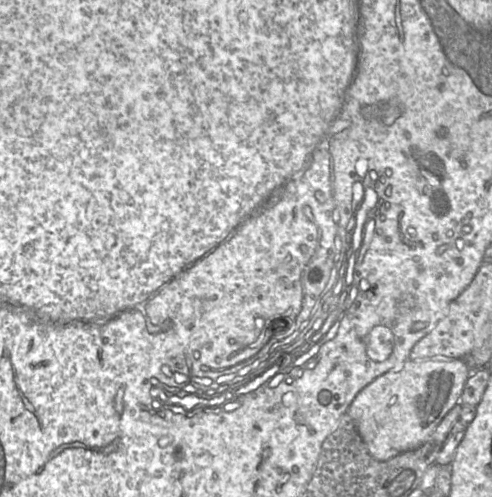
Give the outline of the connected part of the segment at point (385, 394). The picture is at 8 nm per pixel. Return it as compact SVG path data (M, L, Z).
M467 358L407 360L363 388L349 406L348 414L370 455L376 460L386 461L424 444L446 414L459 403L466 381L471 374L472 370Z

